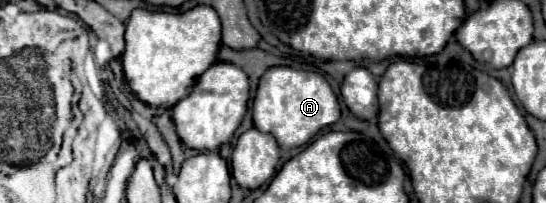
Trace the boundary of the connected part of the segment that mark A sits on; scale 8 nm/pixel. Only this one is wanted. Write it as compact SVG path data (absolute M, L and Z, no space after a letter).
M270 67L258 83L252 105L254 127L272 133L280 147L302 147L320 129L340 119L340 107L328 81L314 71L298 71L292 67Z

